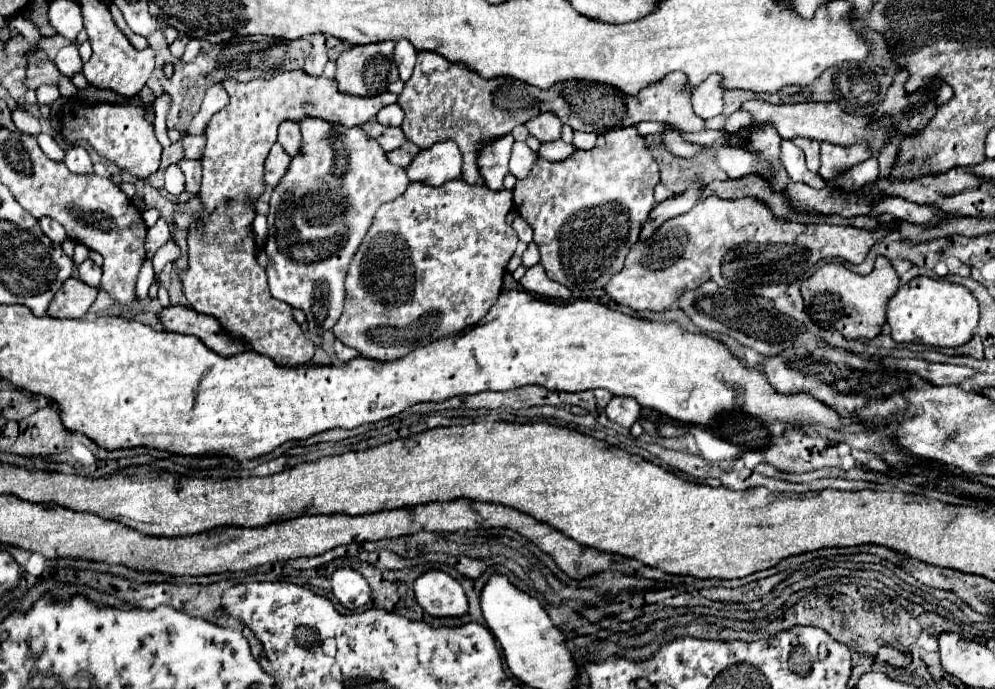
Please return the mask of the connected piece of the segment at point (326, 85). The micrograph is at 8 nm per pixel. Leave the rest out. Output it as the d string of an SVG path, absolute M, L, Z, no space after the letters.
M301 69L249 83L223 79L221 85L229 95L229 105L217 111L205 129L207 143L205 155L201 157L203 185L199 191L203 209L193 215L187 235L189 265L181 273L183 293L195 311L213 315L235 341L239 339L255 353L267 355L283 367L307 365L313 359L315 345L293 319L291 305L269 293L267 273L255 259L253 219L257 215L255 203L265 193L263 165L283 121L299 123L305 117L317 117L329 123L357 127L373 119L381 107L395 103L397 95L385 93L373 99L341 95L335 79L323 75L311 77Z

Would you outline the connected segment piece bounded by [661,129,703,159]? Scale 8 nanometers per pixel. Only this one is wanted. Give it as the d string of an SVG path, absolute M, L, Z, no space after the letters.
M667 129L667 131L661 133L661 137L663 137L663 145L665 145L673 155L677 155L677 157L693 159L693 157L697 157L697 155L703 151L703 147L691 145L691 143L687 143L687 141L683 141L683 137L679 135L677 129Z

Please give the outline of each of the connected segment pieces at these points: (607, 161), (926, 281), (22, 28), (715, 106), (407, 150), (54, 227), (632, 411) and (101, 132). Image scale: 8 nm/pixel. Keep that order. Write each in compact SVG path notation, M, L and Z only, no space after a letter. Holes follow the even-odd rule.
M635 127L607 131L597 137L597 145L589 151L575 149L563 161L545 161L537 157L531 173L515 183L513 201L517 213L533 227L533 241L541 253L541 265L549 279L569 287L571 291L603 289L615 275L629 253L629 247L639 239L641 227L651 209L657 205L653 189L659 183L659 165Z
M915 277L899 287L887 303L887 325L897 343L923 343L933 347L959 347L973 337L979 323L979 303L963 287L931 277Z
M13 15L13 17L9 17L9 25L11 25L15 31L19 31L33 47L39 45L39 39L41 39L43 35L39 33L37 25L35 25L31 19L27 19L27 17L23 17L23 15Z
M717 75L707 77L693 93L691 93L691 107L701 119L717 117L723 111L723 93L717 87Z
M407 141L407 143L405 143L405 145L401 145L399 149L389 151L389 153L387 153L387 159L389 159L389 163L393 163L393 165L407 167L407 165L413 161L413 157L419 153L419 151L421 151L421 149L419 149L415 143Z
M45 217L45 219L39 219L39 223L41 223L43 233L45 233L49 239L53 239L53 243L63 245L63 243L69 239L69 237L67 237L67 233L65 233L65 229L63 229L63 225L61 225L61 223L57 223L55 219Z
M613 397L611 403L607 405L605 413L607 413L607 417L611 421L615 421L615 423L619 423L619 425L629 429L633 423L639 421L641 407L639 407L637 401L629 399L629 397Z
M71 99L61 109L61 137L73 145L79 137L87 141L99 155L113 161L117 167L133 173L139 179L145 179L157 173L161 163L161 151L155 137L153 123L147 121L145 109L137 105L111 105L111 103L79 103ZM73 131L73 133L71 133Z

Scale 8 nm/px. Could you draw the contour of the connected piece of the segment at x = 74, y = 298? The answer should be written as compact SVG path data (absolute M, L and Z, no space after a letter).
M71 277L71 279L67 279L67 283L63 283L61 291L57 291L57 295L53 297L53 301L49 305L49 315L83 319L87 309L95 301L95 297L97 297L95 287L89 287L89 285L81 283L79 279Z

